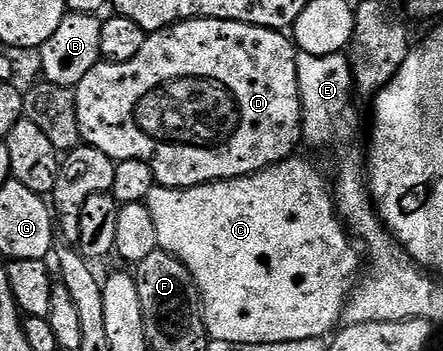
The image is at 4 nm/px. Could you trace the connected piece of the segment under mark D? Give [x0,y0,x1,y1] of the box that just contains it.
[74,20,304,188]

